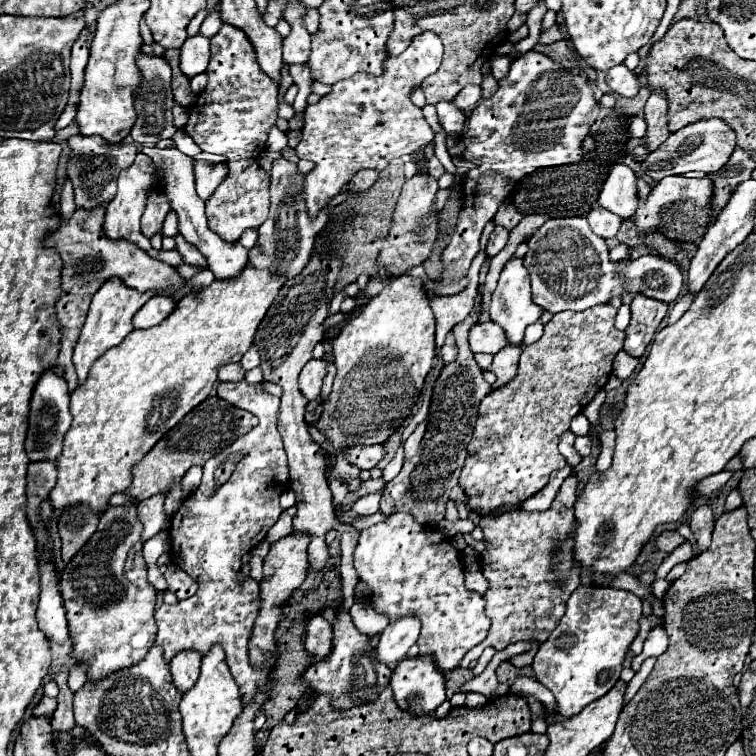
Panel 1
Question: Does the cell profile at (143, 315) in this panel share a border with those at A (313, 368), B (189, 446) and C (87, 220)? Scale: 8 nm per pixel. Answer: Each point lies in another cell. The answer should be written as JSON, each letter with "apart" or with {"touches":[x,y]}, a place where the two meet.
{"A":"apart","B":"apart","C":{"touches":[164,294]}}

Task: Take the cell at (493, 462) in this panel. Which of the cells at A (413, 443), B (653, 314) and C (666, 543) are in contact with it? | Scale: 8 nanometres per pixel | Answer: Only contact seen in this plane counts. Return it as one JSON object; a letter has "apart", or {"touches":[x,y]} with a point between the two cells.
{"A":"apart","B":{"touches":[623,340]},"C":"apart"}

